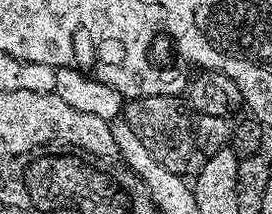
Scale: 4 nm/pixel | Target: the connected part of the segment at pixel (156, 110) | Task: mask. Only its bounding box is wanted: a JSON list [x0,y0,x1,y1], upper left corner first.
[123,96,231,177]

